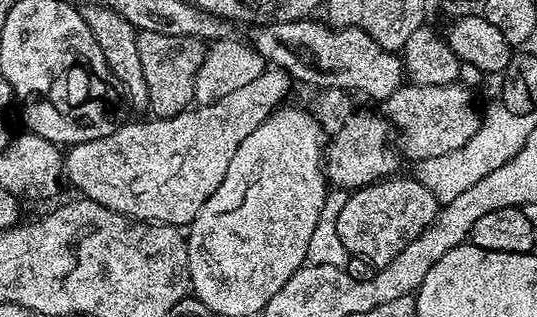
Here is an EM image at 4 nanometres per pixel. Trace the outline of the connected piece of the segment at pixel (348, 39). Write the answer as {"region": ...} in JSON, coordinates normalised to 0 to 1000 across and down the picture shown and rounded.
{"region":[[[575,57],[523,76],[486,76],[471,85],[467,101],[466,136],[493,196],[505,211],[527,218],[546,256],[561,252],[566,265],[590,265],[590,281],[596,284],[665,278],[667,287],[695,303],[700,322],[711,322],[726,309],[726,297],[734,297],[734,284],[741,284],[756,252],[750,186],[739,167],[704,145],[704,132],[696,132],[696,120],[670,88],[622,88],[603,69],[594,76],[588,57]]]}

